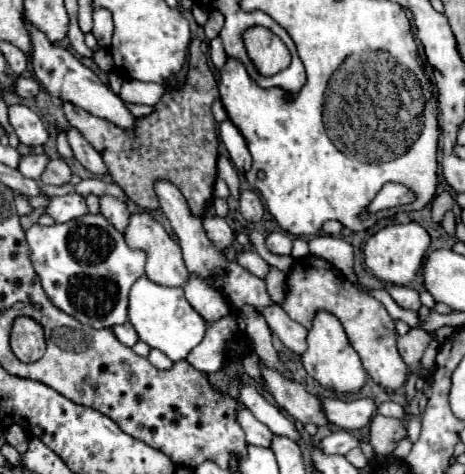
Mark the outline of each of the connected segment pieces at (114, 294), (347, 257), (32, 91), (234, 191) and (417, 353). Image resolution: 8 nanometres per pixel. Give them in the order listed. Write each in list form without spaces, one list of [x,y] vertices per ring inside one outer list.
[[[87,214],[77,220],[53,226],[33,224],[27,230],[27,242],[33,252],[31,260],[41,278],[43,290],[57,308],[93,328],[113,328],[127,322],[127,294],[131,284],[145,274],[147,254],[143,250],[131,250],[125,244],[123,234],[115,226],[111,226],[101,214]]]
[[[313,236],[309,238],[309,250],[313,256],[317,258],[325,258],[327,262],[331,262],[337,270],[341,270],[351,282],[355,282],[359,288],[359,280],[353,272],[353,246],[343,240],[341,236]]]
[[[19,76],[17,84],[15,84],[15,94],[19,98],[33,98],[39,92],[39,84],[33,78],[27,76]]]
[[[219,156],[219,160],[217,160],[217,174],[219,174],[219,178],[223,178],[227,182],[229,190],[231,190],[231,196],[239,198],[239,178],[237,178],[237,172],[235,172],[235,168],[233,168],[229,158]]]
[[[411,328],[405,336],[399,336],[397,348],[399,348],[399,354],[401,354],[403,362],[405,362],[409,368],[415,366],[415,364],[421,360],[425,348],[429,346],[429,342],[431,342],[433,338],[435,338],[435,334],[423,330],[423,328]]]

